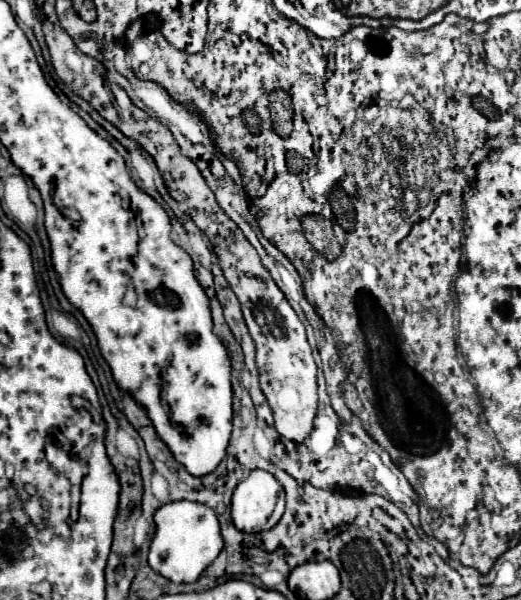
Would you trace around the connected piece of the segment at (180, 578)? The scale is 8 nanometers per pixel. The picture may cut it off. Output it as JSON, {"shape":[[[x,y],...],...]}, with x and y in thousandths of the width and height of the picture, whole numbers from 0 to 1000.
{"shape":[[[328,835],[309,842],[298,858],[298,892],[286,908],[286,942],[332,972],[370,972],[413,935],[428,912],[420,868],[405,845],[370,835]]]}

